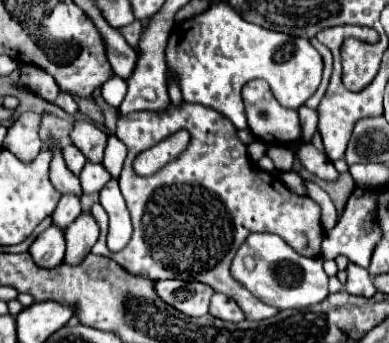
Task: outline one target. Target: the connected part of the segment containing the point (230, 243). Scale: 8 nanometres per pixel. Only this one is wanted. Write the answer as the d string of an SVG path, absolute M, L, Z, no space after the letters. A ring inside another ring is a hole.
M183 101L181 105L169 103L167 111L131 113L119 117L117 137L129 149L119 185L131 213L133 235L121 251L111 253L105 243L109 217L101 204L96 203L91 213L101 227L101 235L91 253L109 257L129 273L153 281L181 279L207 283L215 291L235 299L249 321L263 321L277 315L277 307L265 305L233 279L229 271L231 259L251 233L275 233L299 255L319 257L321 241L325 237L321 207L311 197L291 195L277 173L273 187L273 175L249 159L247 147L239 141L233 123L215 109ZM179 129L191 133L189 147L157 173L147 177L137 175L133 171L133 159Z

